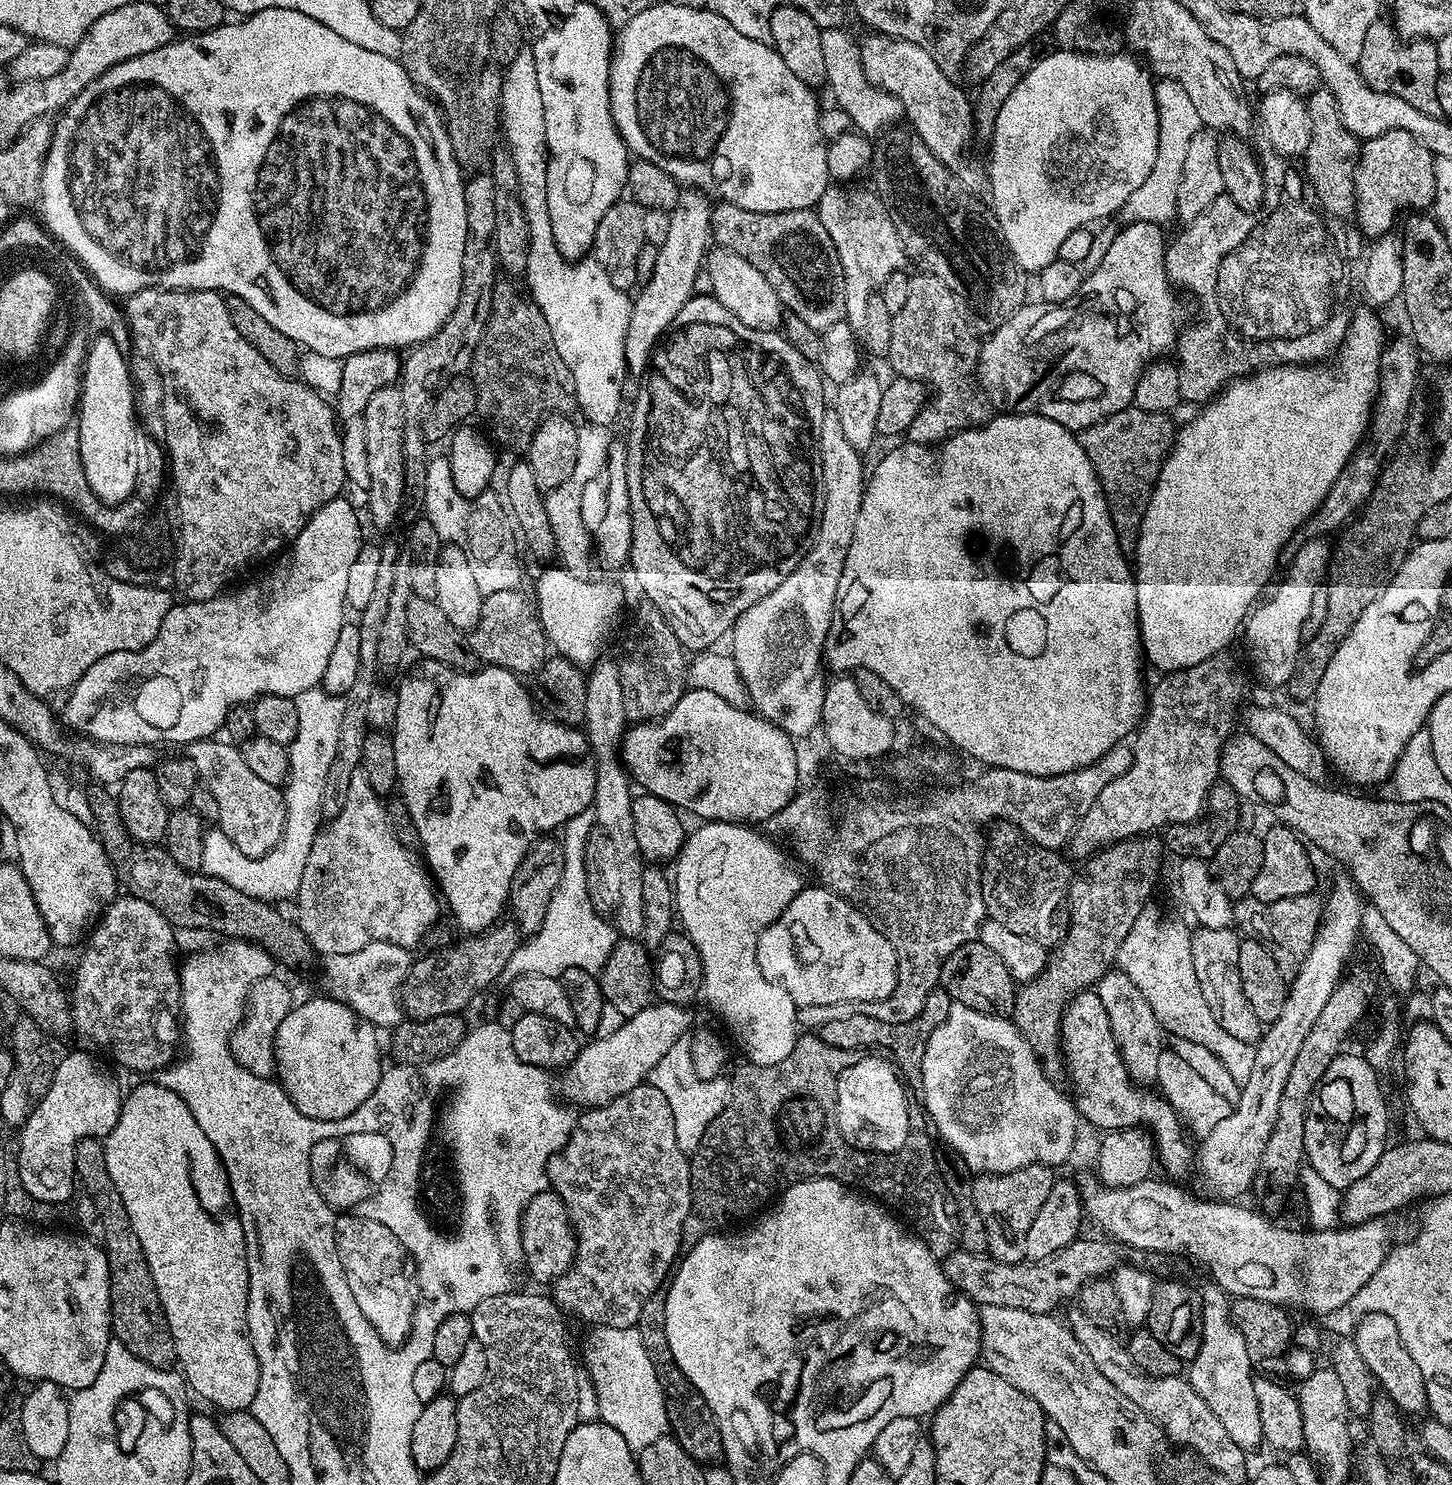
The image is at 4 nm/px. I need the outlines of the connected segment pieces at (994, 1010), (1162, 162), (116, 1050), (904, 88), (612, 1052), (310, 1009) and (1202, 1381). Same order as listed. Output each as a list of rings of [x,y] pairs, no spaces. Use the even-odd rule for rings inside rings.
[[[977,938],[958,946],[958,950],[949,954],[940,971],[939,987],[950,994],[953,1002],[970,1006],[970,1010],[1008,1018],[1014,1010],[1018,984],[1012,979],[1010,970],[1006,970],[1006,962],[1002,962],[1002,958],[998,958],[990,946]]]
[[[1161,79],[1156,84],[1156,105],[1160,115],[1158,126],[1158,150],[1160,156],[1154,158],[1154,170],[1146,177],[1146,182],[1124,203],[1118,216],[1121,221],[1133,224],[1134,222],[1150,222],[1168,226],[1171,220],[1177,219],[1176,203],[1178,202],[1178,186],[1182,182],[1182,166],[1186,166],[1186,153],[1194,134],[1202,131],[1198,118],[1198,110],[1194,110],[1194,102],[1190,102],[1190,94],[1182,90],[1176,80]]]
[[[120,894],[104,909],[103,916],[87,937],[88,949],[81,954],[80,965],[76,968],[76,982],[70,987],[75,1031],[89,1036],[98,1047],[105,1048],[122,1067],[132,1072],[155,1073],[173,1059],[172,1043],[178,1040],[178,1017],[181,1015],[180,968],[178,960],[176,964],[172,957],[176,936],[177,929],[158,910],[154,910],[150,902]]]
[[[868,34],[864,41],[859,41],[858,47],[862,68],[869,84],[873,88],[881,88],[897,105],[900,103],[904,107],[904,112],[912,123],[909,124],[911,131],[915,132],[916,137],[932,151],[934,158],[938,158],[945,168],[954,173],[962,187],[969,190],[977,190],[976,188],[980,187],[983,189],[986,184],[985,169],[974,157],[964,153],[972,144],[972,136],[974,140],[974,104],[970,96],[968,100],[967,94],[952,81],[953,77],[942,71],[934,62],[934,58],[930,58],[927,50],[917,44],[900,40],[896,36]]]
[[[653,1002],[646,1010],[638,1010],[638,1014],[627,1017],[618,1030],[589,1039],[592,1041],[581,1047],[574,1062],[563,1069],[561,1076],[564,1077],[558,1080],[559,1095],[569,1105],[581,1104],[579,1107],[587,1110],[609,1104],[614,1098],[634,1090],[634,1086],[645,1083],[662,1054],[666,1054],[674,1042],[685,1039],[684,1031],[692,1024],[688,1011],[682,1004]]]
[[[327,994],[319,995],[305,1004],[297,1003],[290,1014],[282,1018],[282,1026],[278,1026],[276,1035],[275,1075],[294,1106],[298,1106],[306,1118],[341,1120],[354,1114],[354,1110],[358,1110],[358,1106],[362,1106],[378,1086],[382,1071],[380,1044],[376,1041],[378,1032],[369,1020],[362,1019],[342,1002]]]
[[[1208,1282],[1200,1292],[1202,1304],[1202,1346],[1190,1361],[1186,1378],[1202,1394],[1202,1402],[1214,1410],[1216,1417],[1226,1426],[1230,1438],[1238,1446],[1251,1450],[1263,1441],[1262,1417],[1258,1414],[1258,1398],[1254,1396],[1254,1365],[1248,1357],[1242,1334],[1232,1325],[1230,1297],[1219,1284]]]

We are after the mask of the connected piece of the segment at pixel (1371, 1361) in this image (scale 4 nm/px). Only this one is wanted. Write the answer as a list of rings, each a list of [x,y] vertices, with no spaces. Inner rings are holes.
[[[1365,1312],[1357,1320],[1360,1321],[1356,1324],[1354,1339],[1358,1354],[1362,1354],[1362,1362],[1366,1362],[1366,1366],[1372,1371],[1375,1383],[1382,1389],[1383,1395],[1390,1397],[1405,1414],[1423,1409],[1425,1411],[1429,1405],[1422,1370],[1418,1370],[1414,1358],[1410,1358],[1410,1350],[1406,1350],[1406,1342],[1402,1342],[1402,1334],[1398,1334],[1394,1318],[1386,1318],[1386,1314]]]

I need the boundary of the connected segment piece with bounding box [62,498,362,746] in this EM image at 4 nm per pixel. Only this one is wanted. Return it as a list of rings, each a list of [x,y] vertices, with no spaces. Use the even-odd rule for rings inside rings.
[[[344,499],[328,500],[317,512],[313,512],[308,517],[307,522],[300,527],[300,533],[296,535],[296,539],[291,541],[287,551],[275,561],[277,564],[269,570],[268,576],[246,585],[245,588],[238,589],[237,592],[228,590],[221,595],[212,596],[209,600],[188,600],[187,602],[173,603],[172,609],[166,614],[162,626],[158,630],[158,634],[145,648],[135,652],[111,652],[98,658],[98,662],[94,662],[94,666],[87,668],[80,681],[71,689],[70,695],[72,697],[64,704],[63,723],[69,729],[72,727],[81,737],[95,740],[98,744],[146,744],[149,746],[181,744],[181,746],[187,746],[196,740],[215,737],[219,733],[216,731],[225,727],[230,709],[247,705],[257,696],[264,696],[269,692],[295,698],[298,694],[317,687],[321,683],[323,675],[326,674],[327,663],[330,662],[330,654],[334,651],[339,631],[346,623],[346,617],[344,617],[344,612],[346,613],[346,581],[350,574],[350,566],[354,563],[354,558],[358,558],[358,550],[362,543],[360,520],[356,517],[356,508],[350,501]]]

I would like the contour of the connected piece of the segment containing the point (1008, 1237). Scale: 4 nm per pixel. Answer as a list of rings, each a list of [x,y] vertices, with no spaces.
[[[1031,1164],[1025,1168],[1019,1168],[1013,1172],[1003,1172],[997,1176],[989,1176],[980,1174],[972,1181],[972,1198],[976,1201],[976,1209],[980,1211],[980,1217],[984,1220],[986,1226],[986,1242],[988,1243],[987,1255],[993,1256],[998,1262],[1010,1262],[1011,1264],[1021,1263],[1026,1256],[1026,1234],[1030,1234],[1030,1226],[1034,1223],[1034,1217],[1038,1214],[1038,1210],[1042,1210],[1042,1202],[1046,1202],[1046,1198],[1050,1198],[1050,1190],[1055,1186],[1057,1177],[1052,1176],[1053,1169],[1047,1164]]]

